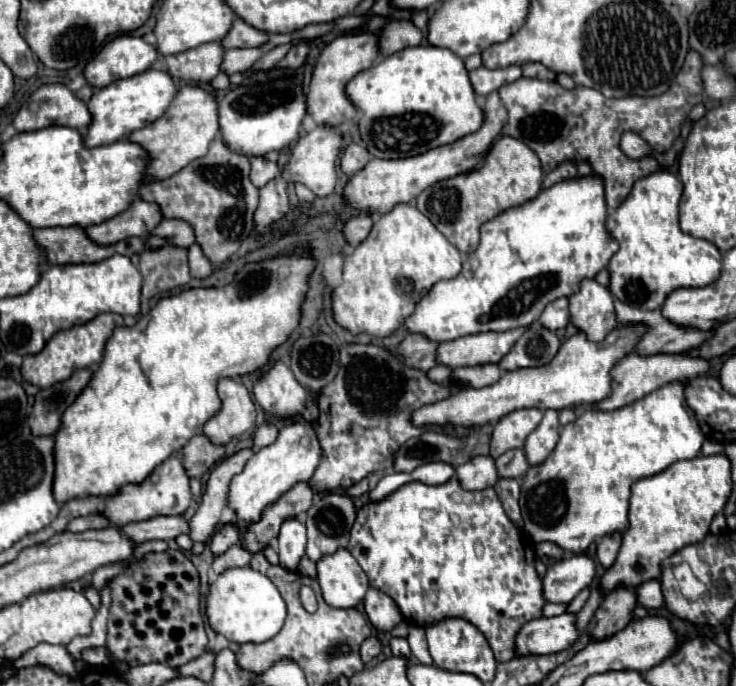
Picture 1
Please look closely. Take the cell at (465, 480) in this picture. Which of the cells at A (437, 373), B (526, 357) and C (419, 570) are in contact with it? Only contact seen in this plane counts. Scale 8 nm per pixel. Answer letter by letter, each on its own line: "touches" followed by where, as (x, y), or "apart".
A: apart
B: apart
C: touches (470, 491)

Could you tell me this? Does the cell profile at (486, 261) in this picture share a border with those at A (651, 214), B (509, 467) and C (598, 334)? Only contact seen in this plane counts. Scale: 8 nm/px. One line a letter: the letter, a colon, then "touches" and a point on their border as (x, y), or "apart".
A: touches (611, 237)
B: apart
C: touches (579, 284)

